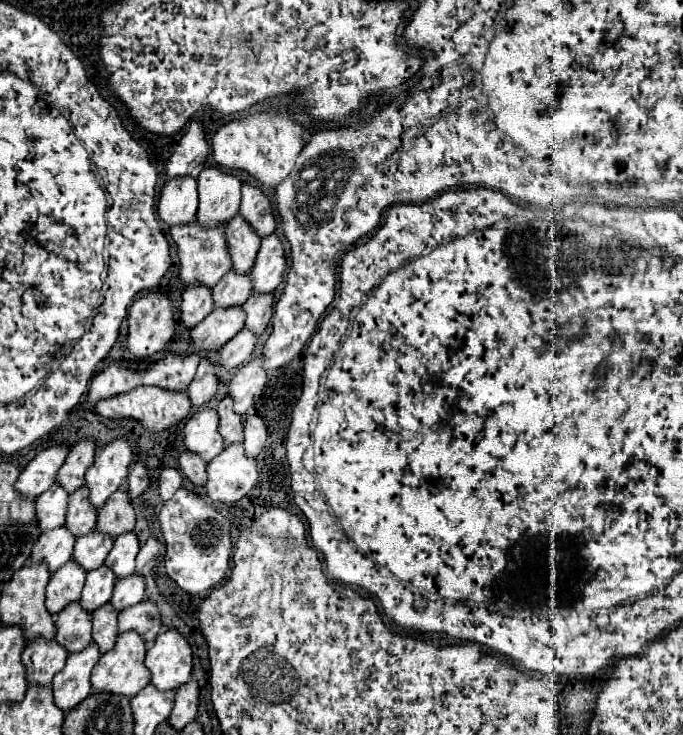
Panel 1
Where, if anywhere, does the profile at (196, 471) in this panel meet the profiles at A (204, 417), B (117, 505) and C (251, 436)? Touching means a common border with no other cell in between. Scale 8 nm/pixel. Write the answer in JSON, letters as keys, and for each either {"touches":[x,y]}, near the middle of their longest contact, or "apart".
{"A":{"touches":[197,454]},"B":"apart","C":"apart"}

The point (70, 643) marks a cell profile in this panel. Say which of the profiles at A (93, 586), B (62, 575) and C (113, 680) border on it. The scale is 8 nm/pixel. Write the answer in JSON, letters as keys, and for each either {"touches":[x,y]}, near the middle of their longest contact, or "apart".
{"A":{"touches":[83,606]},"B":{"touches":[66,605]},"C":"apart"}

